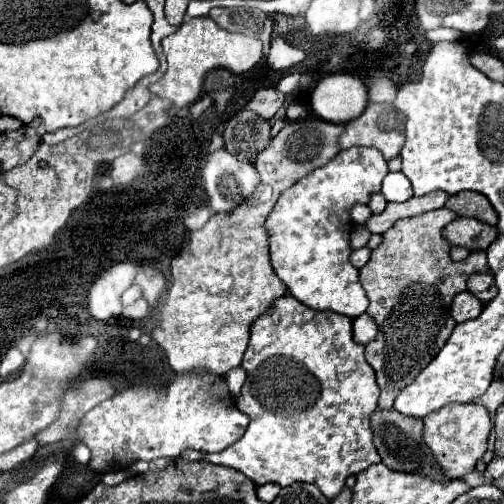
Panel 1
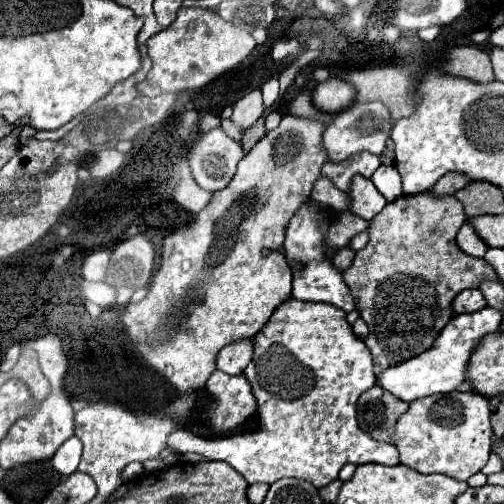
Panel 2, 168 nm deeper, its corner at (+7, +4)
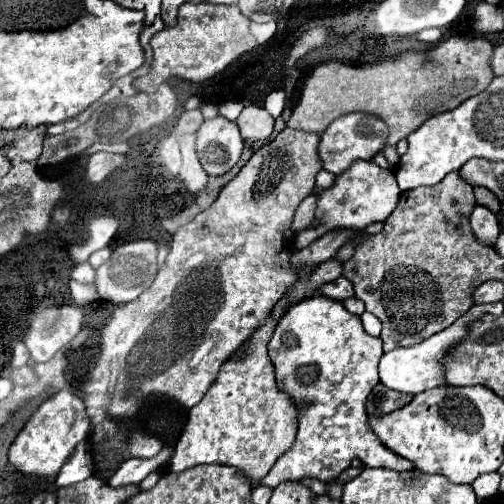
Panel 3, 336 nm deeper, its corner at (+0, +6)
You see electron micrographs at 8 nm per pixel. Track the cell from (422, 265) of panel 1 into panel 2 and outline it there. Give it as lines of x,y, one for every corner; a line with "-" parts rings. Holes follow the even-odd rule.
430,191
418,195
402,195
388,203
380,215
370,221
370,241
354,255
352,265
342,271
346,285
356,303
356,311
368,323
370,335
364,339
374,357
376,375
386,367
406,361
430,349
438,333
452,319
452,299
464,291
478,287
482,281
498,281
490,263
470,257
456,245
456,233
466,221
464,207
454,195
434,195

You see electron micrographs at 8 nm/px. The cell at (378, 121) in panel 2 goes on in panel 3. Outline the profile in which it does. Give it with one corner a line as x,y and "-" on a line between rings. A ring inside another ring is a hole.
361,111
347,113
347,115
335,119
323,131
323,137
319,143
319,157
323,161
323,167
335,175
341,175
359,159
371,161
387,143
387,135
389,135
389,131
387,131
387,125
383,119
379,119
371,113
361,113

